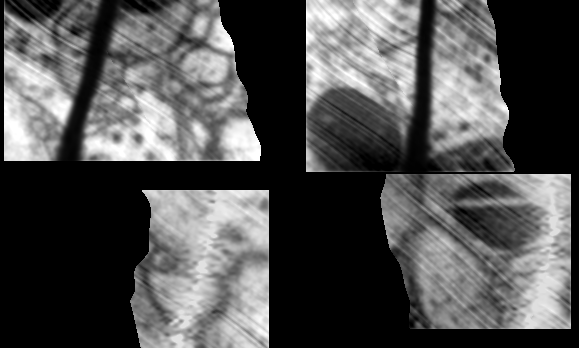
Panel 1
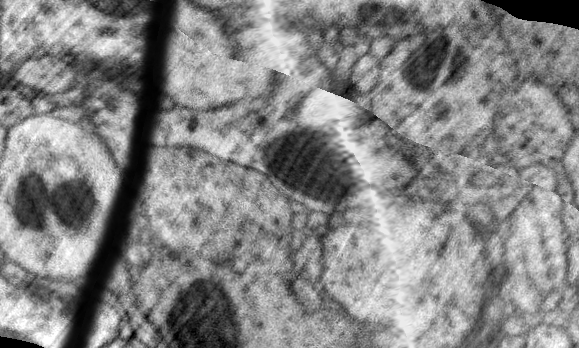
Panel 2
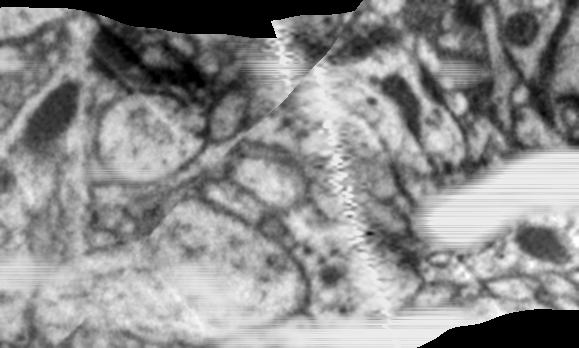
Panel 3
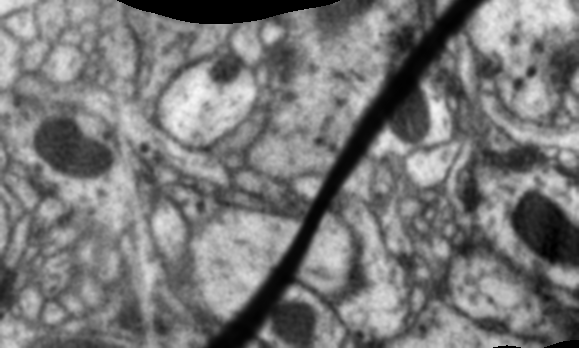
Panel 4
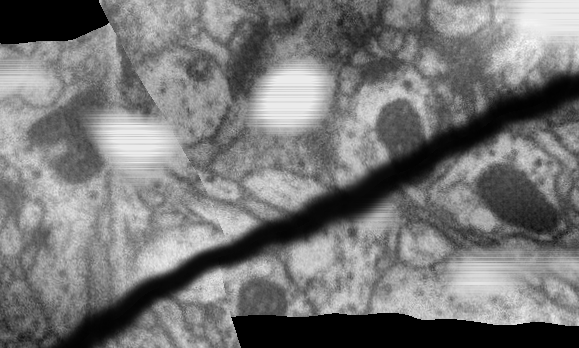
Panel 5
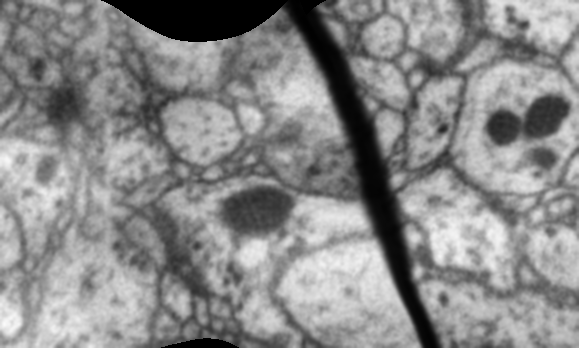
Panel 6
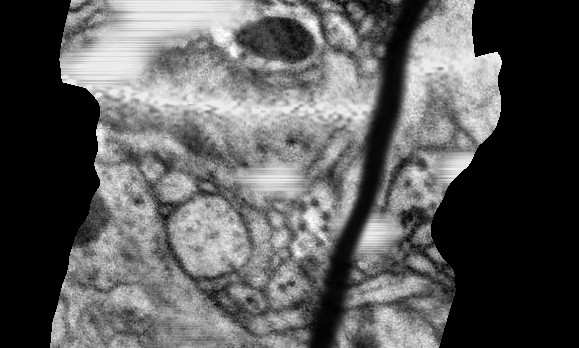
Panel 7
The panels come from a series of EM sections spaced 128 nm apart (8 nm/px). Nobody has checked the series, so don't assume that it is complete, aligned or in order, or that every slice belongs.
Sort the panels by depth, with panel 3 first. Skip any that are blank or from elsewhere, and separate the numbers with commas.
3, 5, 4, 7, 6, 2, 1

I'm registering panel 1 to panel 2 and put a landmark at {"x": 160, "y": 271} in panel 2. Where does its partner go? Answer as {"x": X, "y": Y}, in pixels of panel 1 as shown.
{"x": 129, "y": 35}

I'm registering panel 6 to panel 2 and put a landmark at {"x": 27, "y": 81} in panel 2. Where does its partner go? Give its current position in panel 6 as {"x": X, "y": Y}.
{"x": 555, "y": 232}

